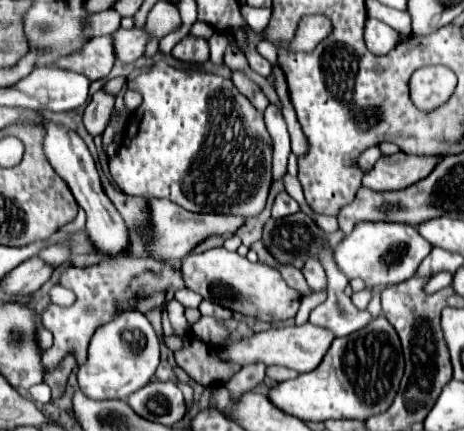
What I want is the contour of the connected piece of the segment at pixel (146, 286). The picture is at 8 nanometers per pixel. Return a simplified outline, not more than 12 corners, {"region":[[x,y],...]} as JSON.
{"region":[[146,257],[70,267],[60,285],[72,307],[48,305],[54,345],[86,361],[94,331],[156,289],[182,289],[180,269]]}

